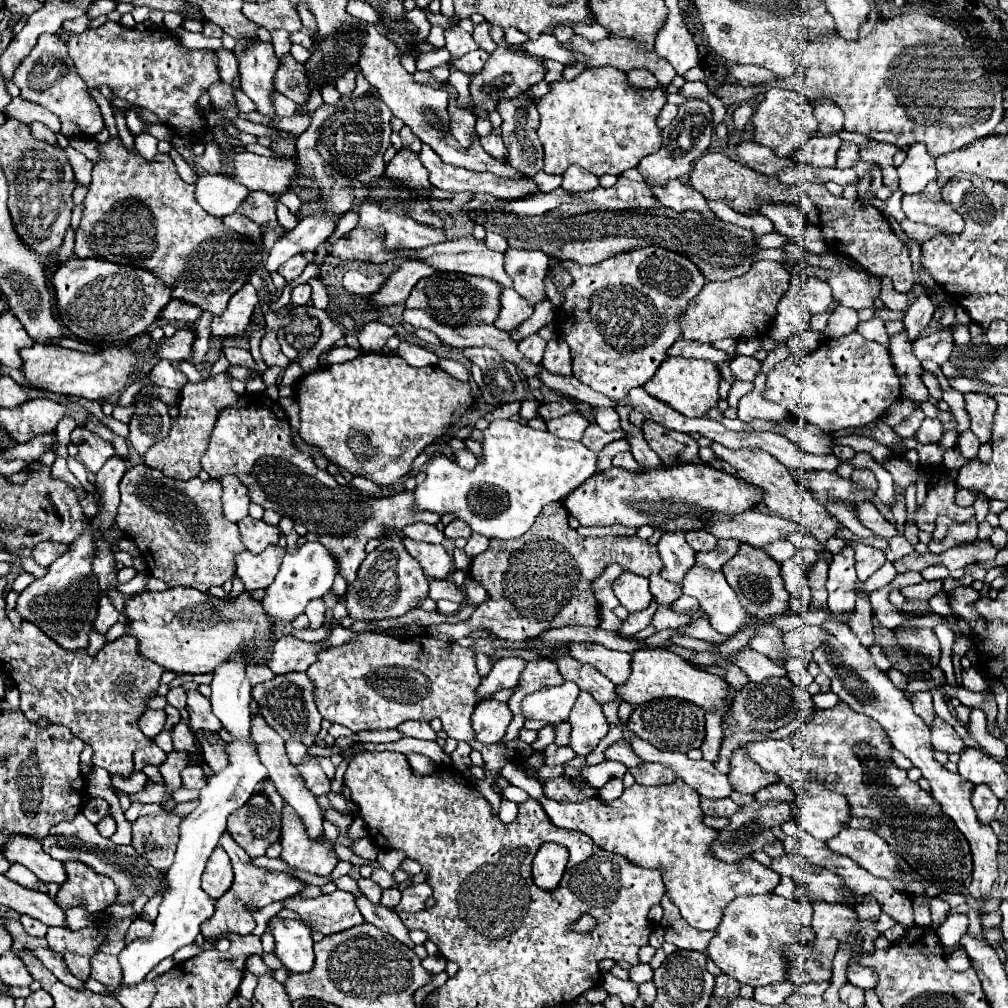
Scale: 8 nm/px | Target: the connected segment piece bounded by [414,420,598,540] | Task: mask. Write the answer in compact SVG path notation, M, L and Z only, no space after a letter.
M494 420L484 430L484 438L480 442L482 456L478 458L478 464L474 470L460 468L454 464L448 456L440 454L428 462L426 468L426 480L416 486L416 508L438 512L438 514L454 514L456 518L464 520L474 534L482 534L486 538L518 538L522 536L540 514L542 506L550 502L562 500L566 494L576 490L586 478L590 478L596 472L598 454L590 448L586 448L582 442L574 440L560 440L548 430L534 430L528 424L520 424L518 420Z

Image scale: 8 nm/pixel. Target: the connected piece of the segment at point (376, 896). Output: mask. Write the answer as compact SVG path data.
M360 878L360 880L358 880L358 886L360 886L362 894L364 894L370 902L378 902L378 904L380 904L382 888L380 888L376 882L372 882L370 878Z

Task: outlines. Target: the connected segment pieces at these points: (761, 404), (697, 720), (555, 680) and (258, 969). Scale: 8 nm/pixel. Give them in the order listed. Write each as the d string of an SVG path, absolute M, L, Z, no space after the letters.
M758 374L754 380L752 392L748 392L744 398L738 402L738 418L742 422L750 422L754 418L768 418L768 420L788 420L792 414L784 410L782 406L776 406L772 402L766 402L762 392L766 388L766 376Z
M674 698L652 700L636 706L636 710L628 720L628 728L634 730L642 740L652 742L652 746L656 746L658 750L672 750L686 754L692 748L700 748L704 740L704 710L700 710L692 702Z
M538 660L538 662L528 662L528 666L524 668L524 672L520 674L520 680L515 692L507 702L513 713L512 724L508 726L502 744L506 744L508 740L514 740L518 736L518 730L524 726L524 716L521 710L521 701L536 692L536 690L544 690L550 686L558 686L562 684L564 678L556 666L556 662L550 660Z
M254 954L254 956L248 956L246 958L246 970L250 970L252 974L264 974L266 972L266 966L264 966L262 958Z

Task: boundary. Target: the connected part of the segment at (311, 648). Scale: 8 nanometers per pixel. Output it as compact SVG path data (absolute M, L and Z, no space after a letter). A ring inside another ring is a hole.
M288 634L276 640L268 666L272 668L274 674L306 672L310 664L316 662L318 652L320 652L320 642L302 642L292 634Z

